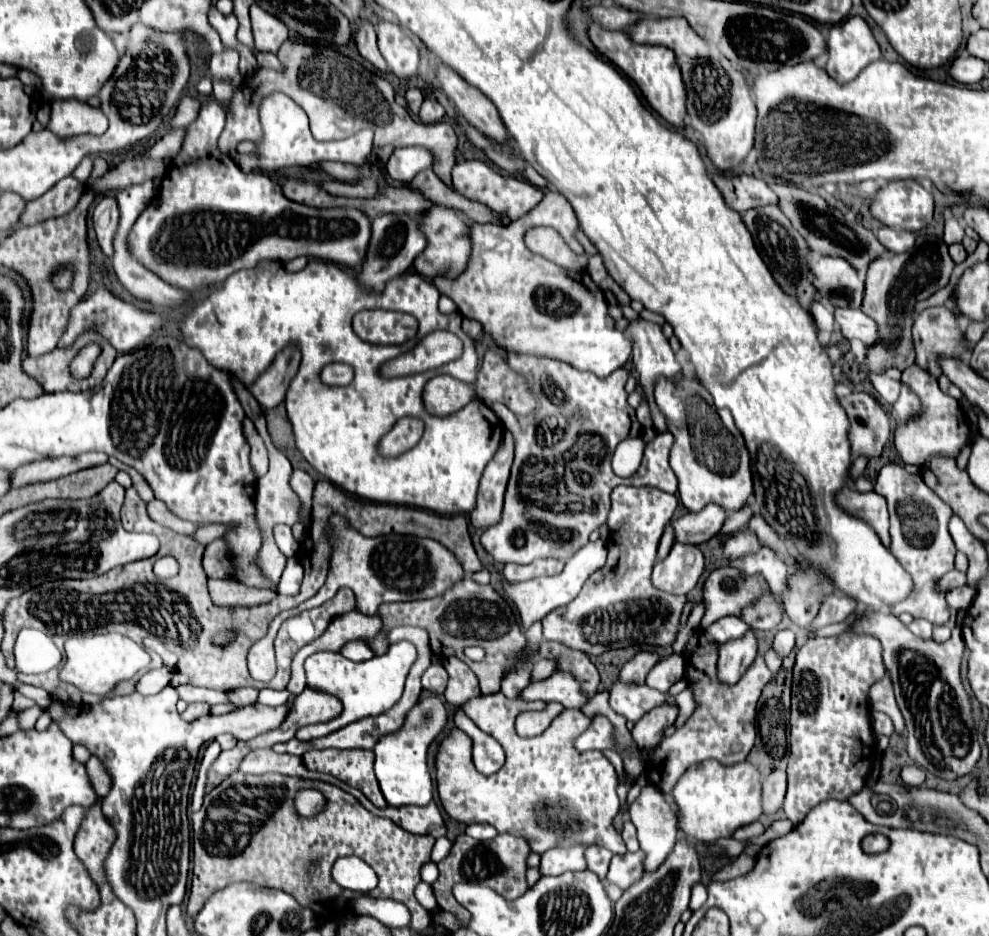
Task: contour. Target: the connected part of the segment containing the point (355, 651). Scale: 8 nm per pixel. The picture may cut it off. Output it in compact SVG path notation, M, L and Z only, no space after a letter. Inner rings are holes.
M354 641L354 643L346 643L344 649L340 651L344 657L348 657L350 661L368 661L374 657L372 647L368 647L368 643L364 641Z

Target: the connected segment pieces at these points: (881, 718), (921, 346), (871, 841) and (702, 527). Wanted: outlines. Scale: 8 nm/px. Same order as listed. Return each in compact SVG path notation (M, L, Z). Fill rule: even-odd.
M874 713L872 715L872 729L874 729L874 733L886 735L886 737L892 737L892 733L894 733L892 719L886 713Z
M928 307L916 315L912 327L912 339L916 347L916 365L940 377L942 371L936 357L961 359L968 352L964 335L958 329L958 319L948 307Z
M872 833L872 835L866 835L864 841L862 841L862 849L866 853L884 853L889 848L890 841L886 839L886 836L879 833Z
M708 503L702 511L686 513L684 517L676 519L672 525L674 525L676 541L700 545L712 539L714 535L718 535L724 521L726 521L726 509L716 503Z

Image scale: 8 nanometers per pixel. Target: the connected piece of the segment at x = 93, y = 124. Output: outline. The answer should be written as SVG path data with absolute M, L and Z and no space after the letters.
M56 99L52 101L50 121L46 125L48 131L54 135L68 139L84 133L102 135L108 129L108 119L100 109L92 109L82 101L76 99Z

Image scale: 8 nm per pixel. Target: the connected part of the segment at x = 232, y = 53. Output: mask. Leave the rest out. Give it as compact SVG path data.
M224 47L222 53L214 53L210 59L210 73L220 79L230 79L234 87L242 83L242 75L238 71L238 51L232 47Z

